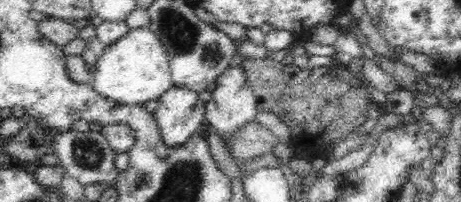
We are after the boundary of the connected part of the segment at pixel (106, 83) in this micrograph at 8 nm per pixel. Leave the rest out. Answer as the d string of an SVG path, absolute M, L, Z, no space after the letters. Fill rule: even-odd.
M147 27L129 29L117 42L106 46L95 67L89 85L103 97L124 105L144 105L149 100L158 100L174 86L167 48Z

